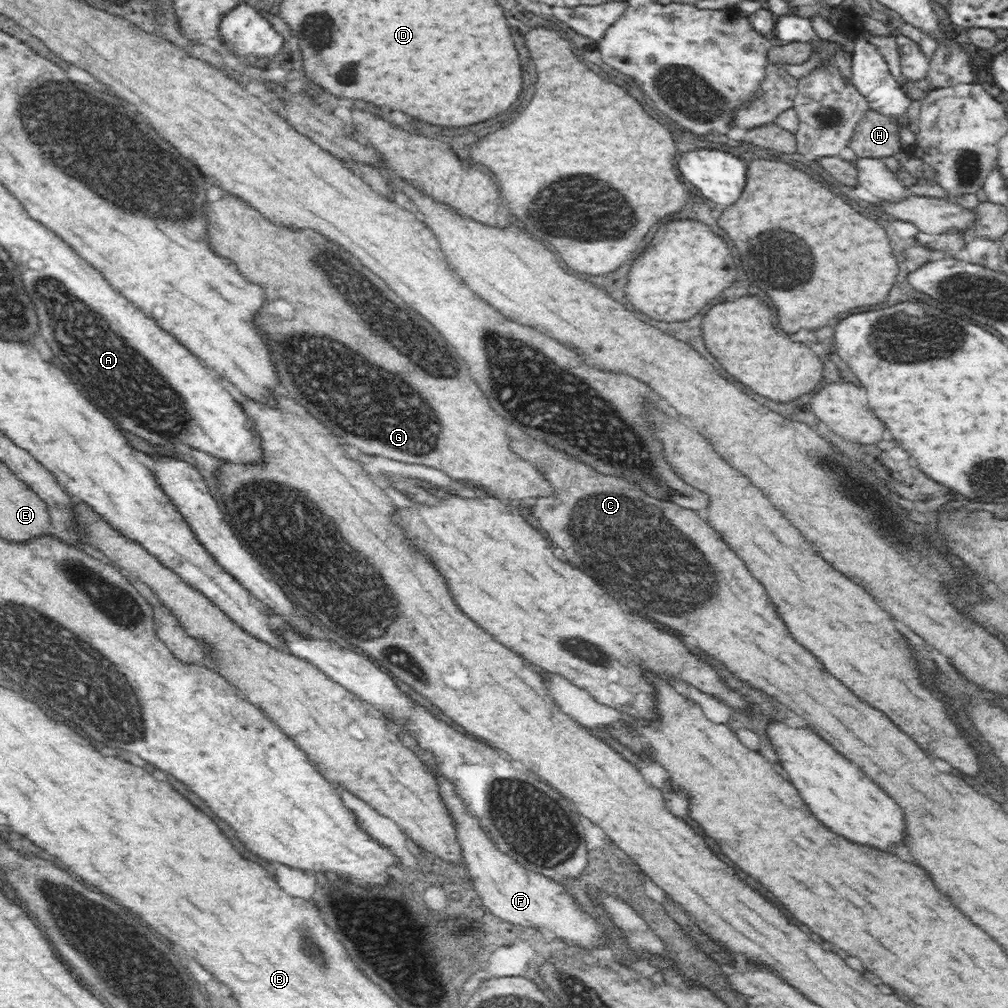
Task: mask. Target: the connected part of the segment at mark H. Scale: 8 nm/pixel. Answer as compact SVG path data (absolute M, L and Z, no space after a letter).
M870 108L851 139L852 152L864 158L893 156L904 147L900 141L900 132L902 128L908 127L911 117L906 113L898 119Z

